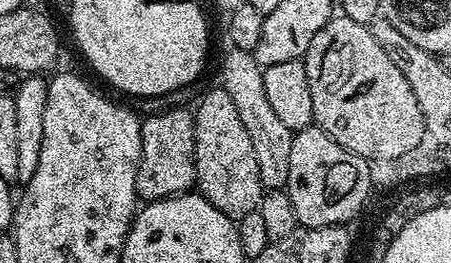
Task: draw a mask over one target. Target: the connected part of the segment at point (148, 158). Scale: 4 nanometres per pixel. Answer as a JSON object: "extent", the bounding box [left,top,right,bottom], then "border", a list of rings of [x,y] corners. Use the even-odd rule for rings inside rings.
{"extent":[135,110,197,203],"border":[[[165,110],[162,114],[153,114],[141,123],[141,163],[135,176],[137,197],[142,203],[158,202],[160,198],[173,198],[194,189],[197,181],[195,172],[195,128],[193,114],[185,110]]]}

